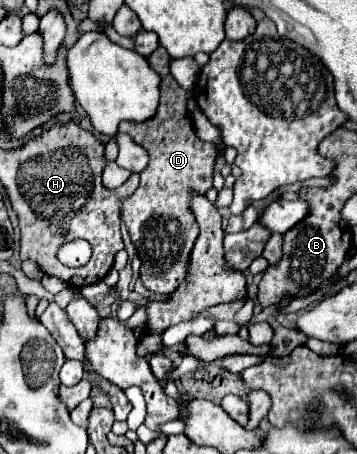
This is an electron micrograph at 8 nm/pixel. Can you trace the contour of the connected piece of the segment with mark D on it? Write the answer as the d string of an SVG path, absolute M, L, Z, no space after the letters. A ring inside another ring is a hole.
M159 47L147 61L161 75L161 103L153 119L145 123L125 121L119 127L121 133L127 133L149 155L149 163L139 175L139 187L121 205L121 217L127 225L137 255L141 257L143 285L151 293L171 295L173 291L177 291L181 281L185 281L189 255L199 235L199 227L191 211L191 193L195 191L199 195L205 195L213 187L215 145L197 139L191 115L187 111L191 91L179 87L179 83L169 73L169 53Z

